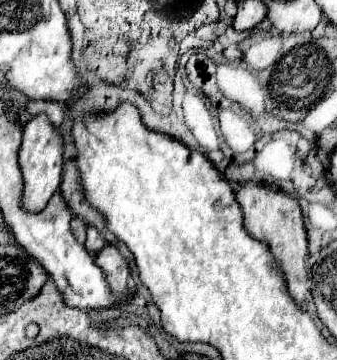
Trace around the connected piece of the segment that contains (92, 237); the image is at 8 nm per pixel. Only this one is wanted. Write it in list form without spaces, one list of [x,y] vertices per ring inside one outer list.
[[[89,227],[89,229],[87,229],[87,241],[85,241],[85,247],[87,247],[89,251],[99,251],[105,243],[107,243],[107,241],[103,239],[103,235],[101,235],[95,227]]]

